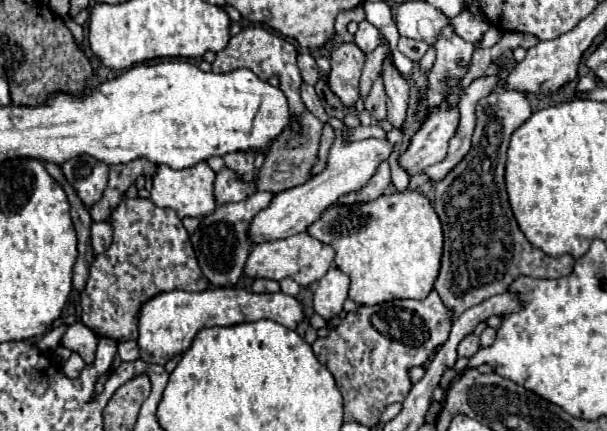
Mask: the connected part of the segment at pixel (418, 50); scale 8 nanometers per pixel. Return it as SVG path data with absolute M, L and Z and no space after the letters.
M400 37L398 47L400 47L400 53L404 53L406 57L410 57L414 61L422 59L424 53L430 49L430 45L426 41L414 41L414 39L406 39L406 37Z

